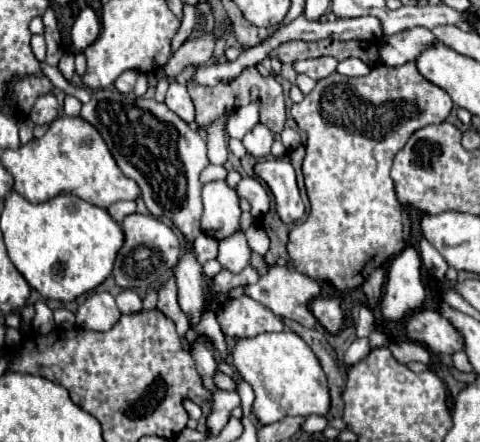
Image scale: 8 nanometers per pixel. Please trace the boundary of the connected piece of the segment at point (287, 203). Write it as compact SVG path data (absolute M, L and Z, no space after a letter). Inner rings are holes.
M267 158L255 164L255 174L269 186L275 196L277 212L285 224L293 224L305 214L305 204L301 200L295 170L289 160Z

